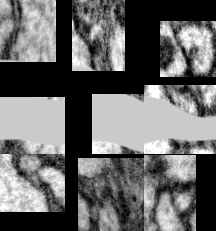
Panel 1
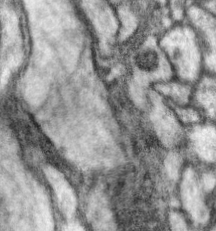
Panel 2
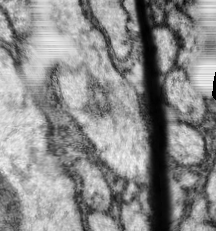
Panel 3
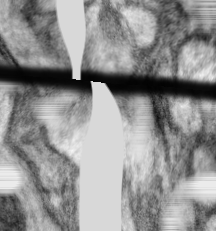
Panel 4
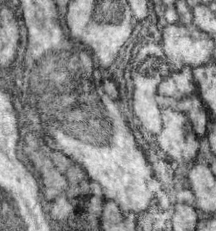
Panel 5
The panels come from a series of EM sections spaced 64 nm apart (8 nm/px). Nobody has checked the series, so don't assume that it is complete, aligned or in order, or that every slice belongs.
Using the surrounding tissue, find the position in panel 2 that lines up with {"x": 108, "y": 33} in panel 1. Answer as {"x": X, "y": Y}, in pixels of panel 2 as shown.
{"x": 126, "y": 74}

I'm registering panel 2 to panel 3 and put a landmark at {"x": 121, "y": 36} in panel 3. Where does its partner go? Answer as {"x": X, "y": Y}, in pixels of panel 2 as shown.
{"x": 111, "y": 38}

